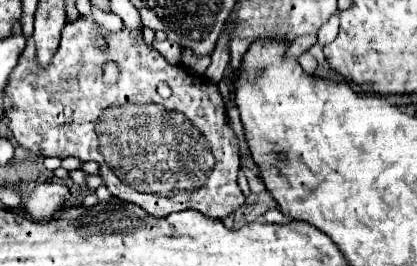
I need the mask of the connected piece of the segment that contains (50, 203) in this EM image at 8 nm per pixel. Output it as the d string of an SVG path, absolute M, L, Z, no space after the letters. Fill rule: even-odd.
M38 183L22 201L24 213L34 219L42 221L48 217L56 217L66 203L66 197L70 195L66 185L56 185L56 183Z

